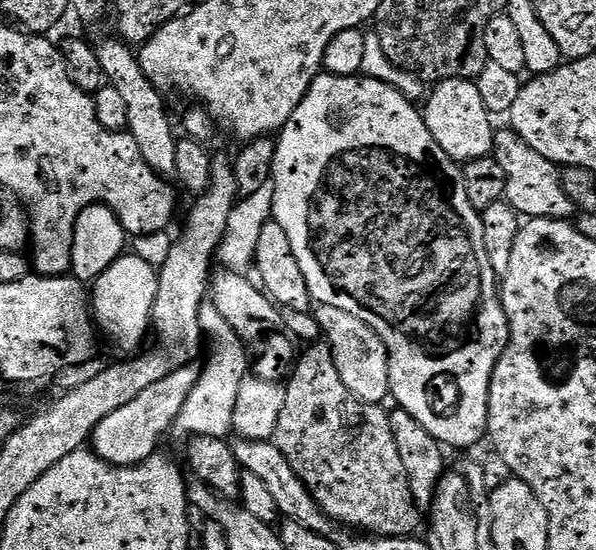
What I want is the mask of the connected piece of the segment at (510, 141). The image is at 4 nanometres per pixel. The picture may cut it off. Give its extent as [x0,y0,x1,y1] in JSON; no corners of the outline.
[492,128,577,220]

